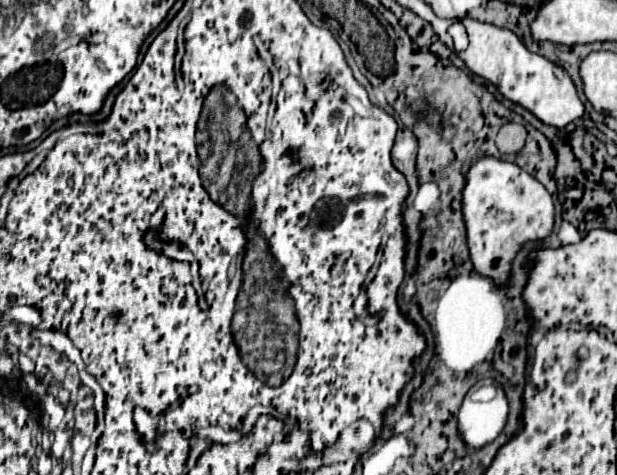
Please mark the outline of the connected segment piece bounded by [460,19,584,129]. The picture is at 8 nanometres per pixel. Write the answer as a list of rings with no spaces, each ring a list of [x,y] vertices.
[[[464,19],[464,25],[470,45],[464,53],[460,53],[460,59],[474,75],[492,81],[506,99],[522,105],[542,123],[556,129],[562,129],[584,115],[584,103],[580,101],[570,75],[562,67],[544,59],[542,55],[530,53],[518,35],[508,29],[498,29],[474,19]]]

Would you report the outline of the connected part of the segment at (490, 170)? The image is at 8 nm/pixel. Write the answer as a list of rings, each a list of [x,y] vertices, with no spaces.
[[[482,155],[476,159],[476,163],[466,173],[466,185],[462,189],[462,215],[468,229],[468,247],[470,247],[470,259],[474,263],[474,269],[480,275],[492,277],[498,285],[504,285],[510,275],[512,261],[520,247],[528,241],[542,239],[550,235],[554,227],[554,203],[550,193],[544,189],[542,183],[538,183],[530,173],[520,169],[516,163],[496,159],[492,155]]]

